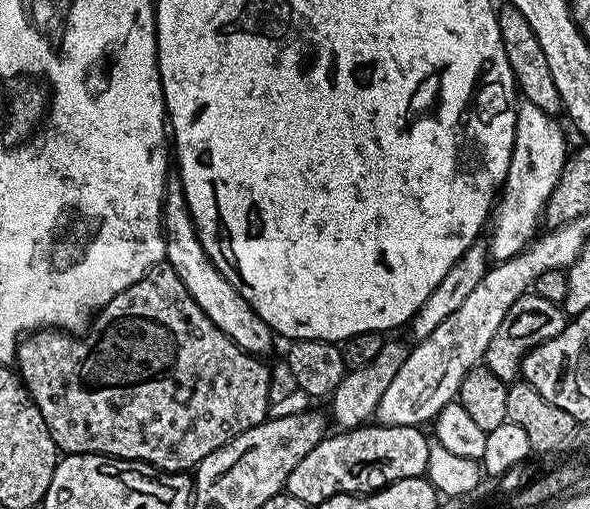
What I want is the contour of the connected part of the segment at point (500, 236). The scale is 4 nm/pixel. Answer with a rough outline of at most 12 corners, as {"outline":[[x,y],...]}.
{"outline":[[521,99],[487,240],[494,262],[538,236],[565,166],[554,114]]}

